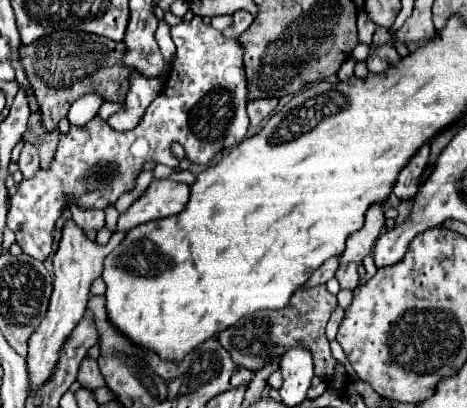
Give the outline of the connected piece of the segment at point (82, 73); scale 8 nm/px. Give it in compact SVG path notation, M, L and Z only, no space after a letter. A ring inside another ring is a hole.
M52 31L36 43L20 45L20 63L40 105L42 127L46 131L56 131L60 119L68 115L70 105L86 93L98 93L104 101L122 103L132 73L132 67L122 63L124 53L124 43L82 31Z

